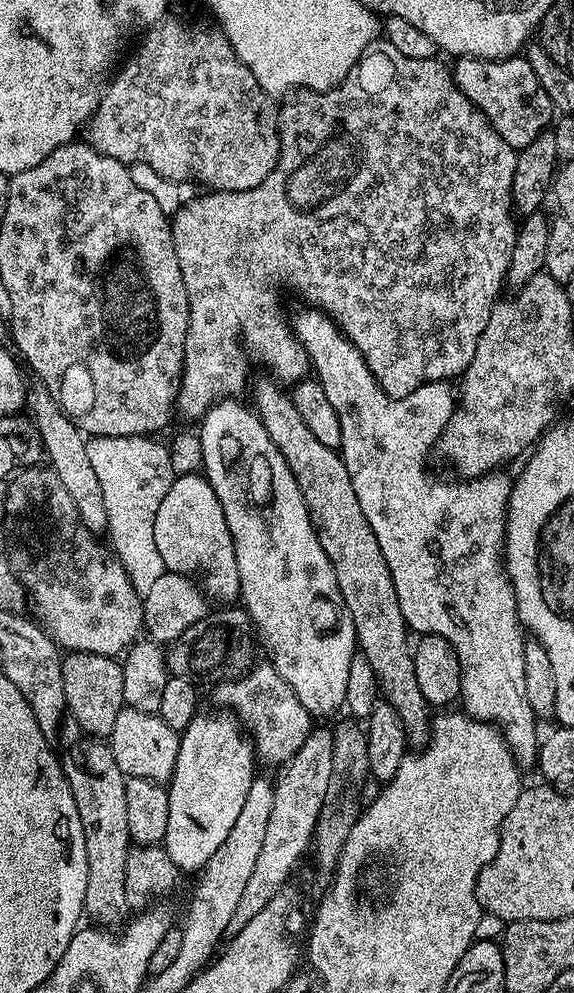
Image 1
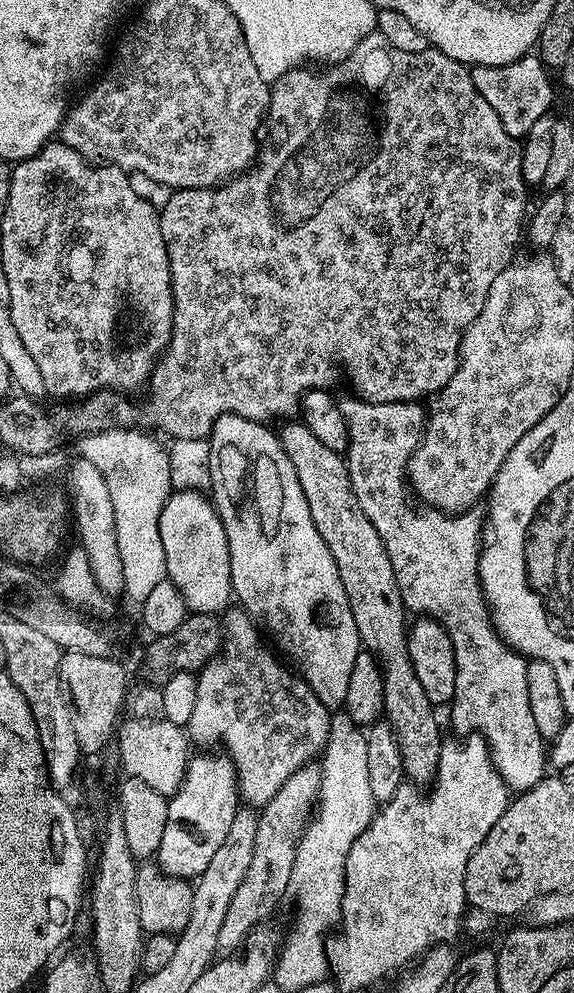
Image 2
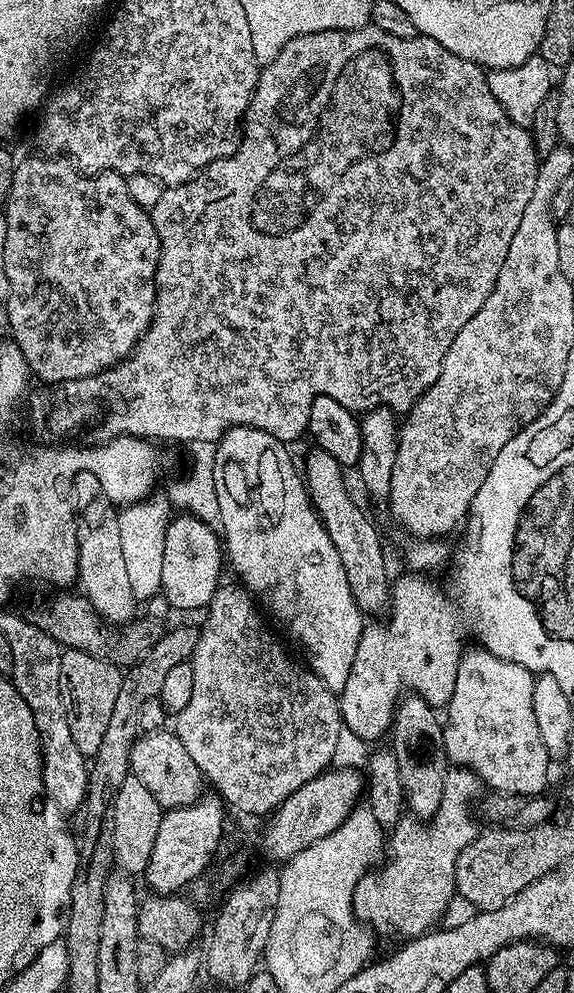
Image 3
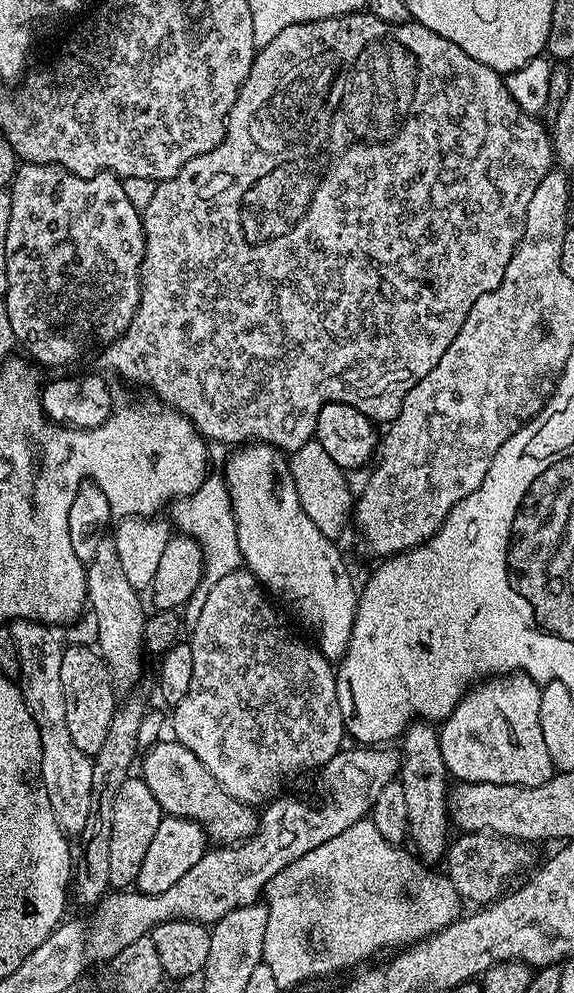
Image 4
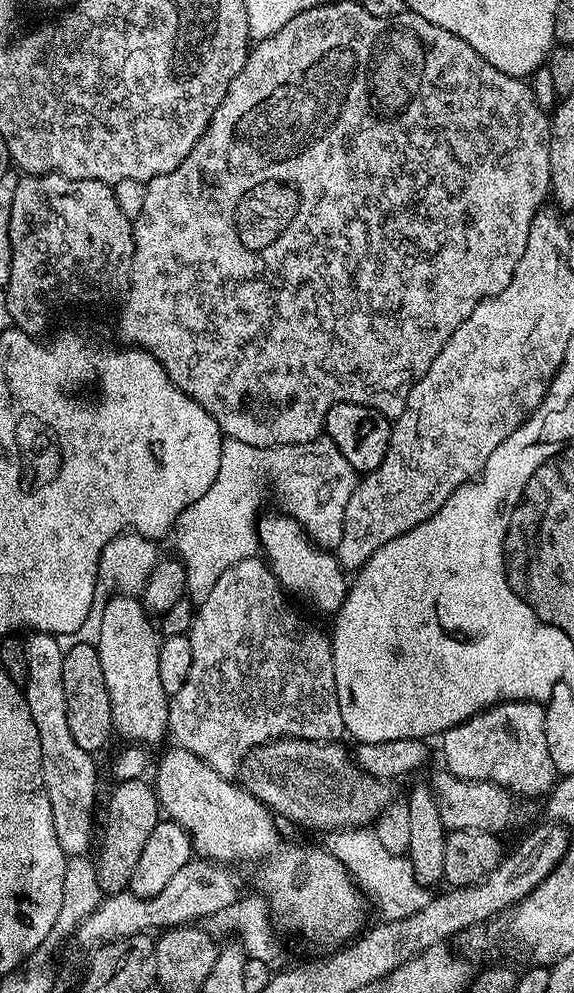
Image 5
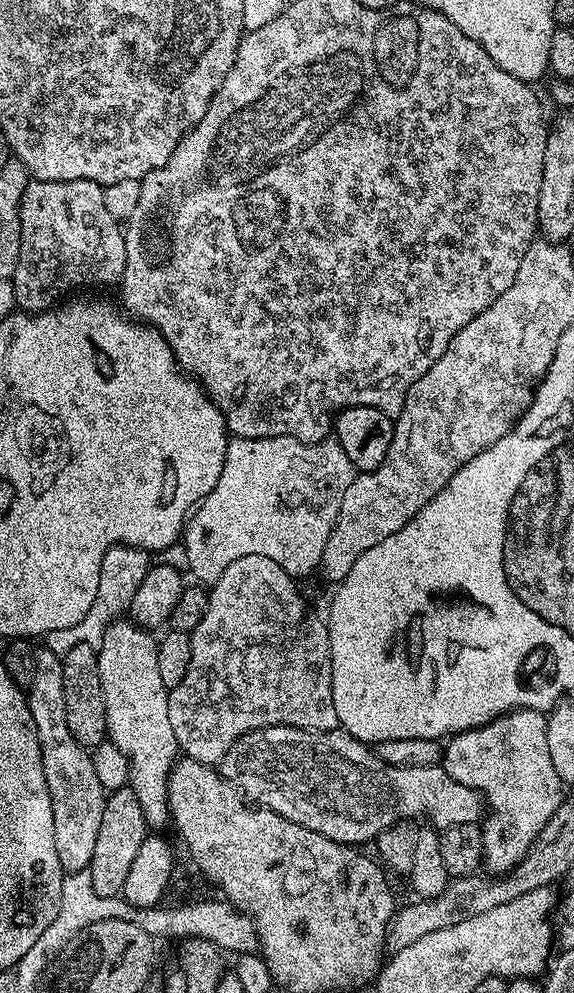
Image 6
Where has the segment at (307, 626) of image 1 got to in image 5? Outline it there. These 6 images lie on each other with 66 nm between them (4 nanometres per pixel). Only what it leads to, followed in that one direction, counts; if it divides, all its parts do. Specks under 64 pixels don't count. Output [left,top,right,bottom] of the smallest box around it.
[259,514,349,614]

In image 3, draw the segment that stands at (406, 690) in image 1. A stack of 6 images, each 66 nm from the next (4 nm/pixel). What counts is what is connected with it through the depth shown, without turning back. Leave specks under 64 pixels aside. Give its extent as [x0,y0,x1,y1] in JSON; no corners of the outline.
[302,447,450,821]

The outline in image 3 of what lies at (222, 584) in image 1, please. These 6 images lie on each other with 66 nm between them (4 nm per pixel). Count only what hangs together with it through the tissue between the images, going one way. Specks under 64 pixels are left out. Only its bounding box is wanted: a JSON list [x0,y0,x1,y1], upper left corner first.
[160,514,222,612]

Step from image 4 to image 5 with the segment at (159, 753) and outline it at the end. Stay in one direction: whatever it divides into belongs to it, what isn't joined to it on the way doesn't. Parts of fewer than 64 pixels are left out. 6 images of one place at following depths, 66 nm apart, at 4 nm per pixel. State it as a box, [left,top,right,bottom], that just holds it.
[154,746,366,946]

